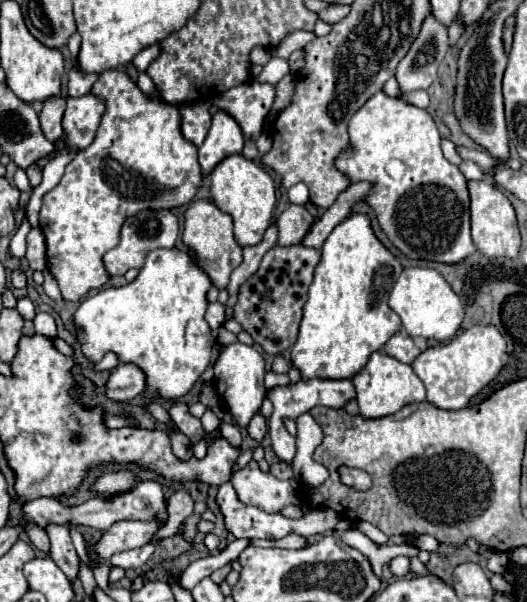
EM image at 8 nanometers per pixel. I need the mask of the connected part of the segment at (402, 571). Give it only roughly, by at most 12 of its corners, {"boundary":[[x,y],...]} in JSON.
{"boundary":[[396,556],[390,560],[390,572],[396,578],[410,574],[410,558]]}

